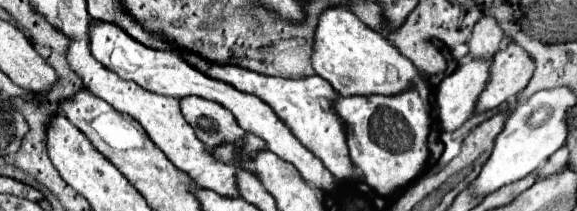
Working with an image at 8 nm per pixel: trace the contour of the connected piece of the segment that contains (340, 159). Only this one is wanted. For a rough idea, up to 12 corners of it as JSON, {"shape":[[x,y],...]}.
{"shape":[[184,54],[198,70],[262,98],[336,180],[352,180],[344,124],[324,112],[324,78],[264,76]]}

